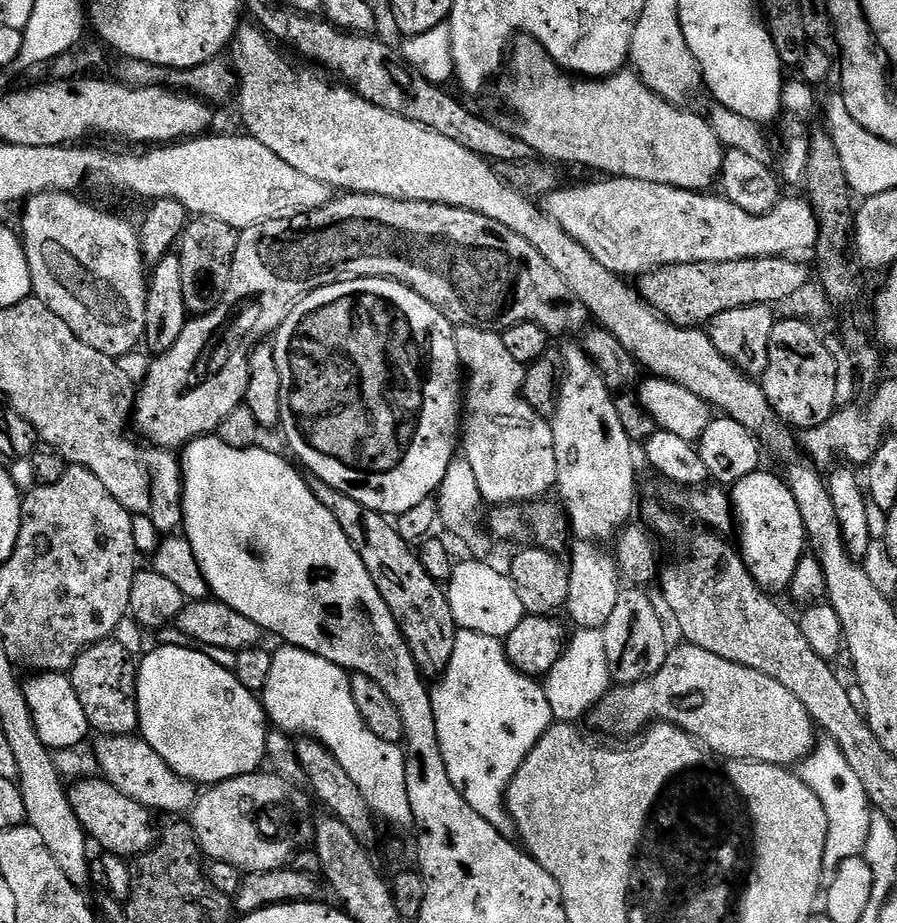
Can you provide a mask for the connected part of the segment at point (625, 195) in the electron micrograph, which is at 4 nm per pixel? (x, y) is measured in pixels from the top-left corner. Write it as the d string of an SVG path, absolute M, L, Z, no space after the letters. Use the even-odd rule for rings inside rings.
M604 178L601 180L604 180L601 184L584 184L581 188L561 187L547 197L546 204L548 204L548 208L546 207L546 212L560 227L564 228L566 234L570 234L570 238L574 238L579 244L586 246L586 250L590 250L590 254L594 258L598 258L598 262L602 266L606 266L606 270L615 272L621 278L639 278L644 273L653 272L655 268L664 268L667 264L713 264L714 262L726 262L727 260L751 260L757 256L787 257L789 254L800 254L796 252L812 250L818 238L819 226L815 220L814 210L809 201L804 198L802 200L781 199L769 212L761 216L753 216L720 194L708 196L712 194L705 194L700 190L671 188L668 184L655 184L645 180L629 180L627 178Z

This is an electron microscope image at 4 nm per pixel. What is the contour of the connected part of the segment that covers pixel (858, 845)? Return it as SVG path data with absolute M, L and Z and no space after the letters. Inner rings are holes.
M831 742L817 743L810 755L798 765L798 775L814 794L818 794L818 802L826 810L828 819L828 841L824 847L824 859L829 865L838 866L844 860L860 856L867 844L870 834L873 807L868 802L868 795L859 780L858 774L846 762L846 757L838 746Z

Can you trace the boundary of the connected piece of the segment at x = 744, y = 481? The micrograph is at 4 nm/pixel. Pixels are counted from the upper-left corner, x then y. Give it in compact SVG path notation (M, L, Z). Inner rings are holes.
M757 470L752 472L750 475L747 475L746 478L742 478L738 483L732 486L730 492L730 499L733 505L733 511L735 519L738 523L738 532L740 528L740 544L738 543L741 556L744 559L744 564L747 566L749 572L752 574L752 577L755 578L756 583L760 588L769 594L777 594L776 592L785 593L788 589L790 582L793 580L794 571L797 570L797 562L799 562L803 555L805 555L808 543L807 543L807 532L805 530L805 522L802 520L801 510L798 509L798 504L794 499L793 492L788 488L787 481L780 475L776 476L772 472L764 472L765 470Z

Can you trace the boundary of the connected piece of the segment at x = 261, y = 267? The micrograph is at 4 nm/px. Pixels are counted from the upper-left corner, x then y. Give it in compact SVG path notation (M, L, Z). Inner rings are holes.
M340 194L331 202L325 204L324 207L316 209L315 212L296 216L293 220L271 220L263 225L255 224L253 228L239 233L236 241L234 262L232 263L232 278L236 282L239 282L239 280L280 280L280 300L285 305L280 304L280 300L276 296L272 296L269 300L264 301L260 301L256 296L248 296L237 306L236 317L233 320L232 304L228 300L222 301L209 316L200 316L197 320L196 317L189 319L187 326L184 327L183 336L178 338L178 342L174 342L172 349L169 352L157 355L151 361L148 376L139 385L136 394L134 428L135 431L137 428L148 439L145 441L149 445L165 450L180 450L190 440L196 440L200 436L215 433L222 426L224 419L236 407L244 403L246 386L250 378L250 362L248 361L248 357L251 356L252 349L257 343L256 336L271 337L274 330L279 328L281 322L288 317L289 306L297 304L303 296L309 296L313 290L321 288L325 283L337 284L338 282L350 282L358 278L397 280L400 284L405 284L407 288L414 289L422 298L426 298L426 302L430 302L430 306L437 308L447 320L452 321L453 325L456 326L472 325L476 328L503 330L505 328L513 328L516 324L537 324L544 328L549 337L568 336L564 338L572 338L575 337L572 336L575 332L582 331L587 324L590 324L590 317L586 306L573 294L570 286L566 286L566 278L562 278L562 274L558 274L558 270L554 270L554 266L550 266L550 262L546 262L546 258L542 258L542 254L538 254L538 250L534 250L534 246L530 246L530 242L526 242L526 238L522 238L516 232L510 231L506 226L502 226L498 222L494 222L477 212L469 212L466 208L452 208L449 204L431 204L425 200L396 200L393 196L373 196L371 194Z

